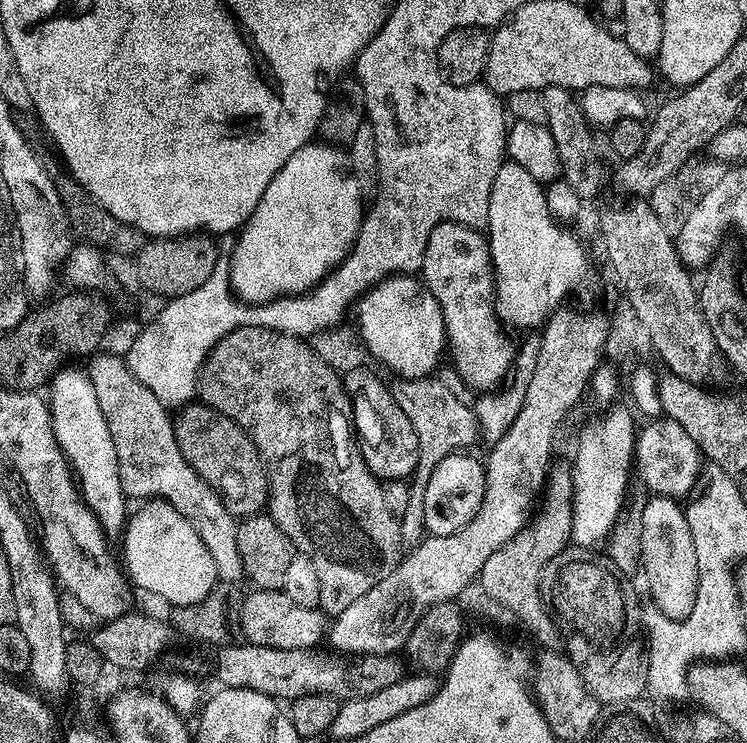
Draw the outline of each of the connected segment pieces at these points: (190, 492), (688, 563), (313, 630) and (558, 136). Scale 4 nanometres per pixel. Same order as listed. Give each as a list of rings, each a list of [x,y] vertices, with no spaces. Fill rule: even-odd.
[[[99,356],[91,361],[90,375],[94,394],[98,394],[98,406],[102,406],[106,426],[110,426],[110,438],[114,438],[125,497],[141,496],[144,502],[155,498],[174,506],[190,522],[198,538],[202,538],[202,546],[210,550],[217,577],[224,582],[239,581],[244,576],[244,567],[236,545],[237,517],[228,513],[217,492],[182,458],[169,409],[134,378],[121,357],[119,360],[116,356]]]
[[[671,496],[647,497],[644,509],[640,512],[640,559],[642,576],[652,587],[655,611],[666,614],[672,620],[682,620],[696,605],[698,590],[698,558],[694,550],[694,538],[690,538],[690,526],[685,509],[680,508]]]
[[[257,588],[249,591],[242,602],[242,630],[243,639],[250,644],[278,650],[312,650],[319,640],[325,639],[326,616],[319,607],[298,606],[285,592]]]
[[[550,86],[540,92],[540,98],[546,110],[546,124],[550,134],[554,134],[554,146],[558,148],[561,177],[570,182],[570,187],[578,193],[580,201],[588,202],[599,194],[600,186],[604,182],[604,170],[596,154],[596,144],[592,141],[593,129],[582,114],[580,101],[574,95],[573,89]]]

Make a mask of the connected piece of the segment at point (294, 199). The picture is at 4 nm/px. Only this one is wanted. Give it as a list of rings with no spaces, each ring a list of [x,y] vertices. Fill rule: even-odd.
[[[327,142],[302,146],[302,150],[296,151],[286,166],[274,174],[270,186],[266,186],[266,194],[262,194],[258,206],[254,206],[254,214],[250,214],[235,237],[236,245],[228,261],[233,293],[245,304],[267,304],[280,296],[298,296],[315,288],[352,250],[366,211],[366,200],[360,195],[360,183],[354,178],[352,163],[343,147]]]

